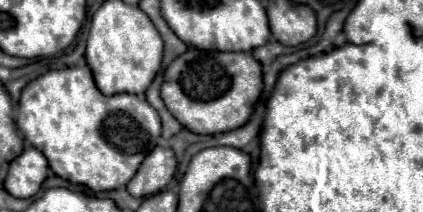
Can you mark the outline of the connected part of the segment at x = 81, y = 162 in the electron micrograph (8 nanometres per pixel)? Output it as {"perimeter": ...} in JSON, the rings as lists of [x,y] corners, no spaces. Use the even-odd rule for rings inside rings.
{"perimeter":[[[88,66],[50,70],[26,84],[20,94],[16,124],[22,136],[48,158],[56,176],[84,186],[92,194],[126,186],[160,136],[160,116],[144,96],[100,94]]]}

